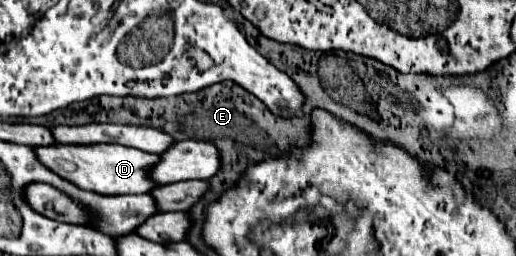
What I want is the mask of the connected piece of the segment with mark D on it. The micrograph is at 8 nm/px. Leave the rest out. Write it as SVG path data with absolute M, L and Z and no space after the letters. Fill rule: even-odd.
M94 144L94 146L40 146L36 154L44 166L48 166L58 176L74 182L84 190L92 190L98 194L148 194L158 184L150 178L150 168L156 166L160 160L156 154L140 152L136 148L120 146L120 144ZM58 160L68 160L76 166L74 172L66 172L58 166Z

